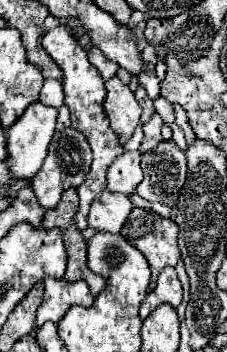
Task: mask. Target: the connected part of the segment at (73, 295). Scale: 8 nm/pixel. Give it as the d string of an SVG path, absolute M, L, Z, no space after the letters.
M46 277L44 285L46 285L46 291L44 291L44 301L38 309L36 327L42 327L42 323L46 323L46 321L58 323L66 315L66 311L74 305L90 307L94 303L94 297L92 297L88 285L82 281L70 283L66 279Z

